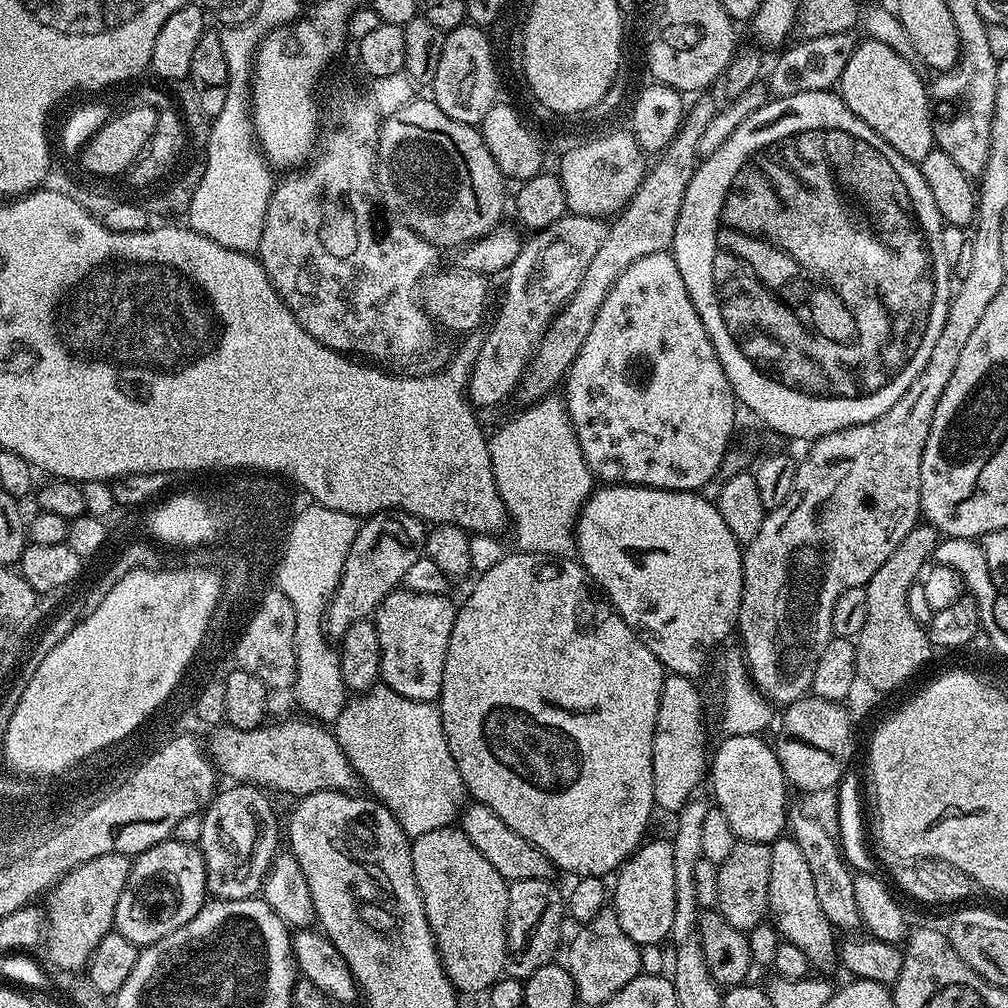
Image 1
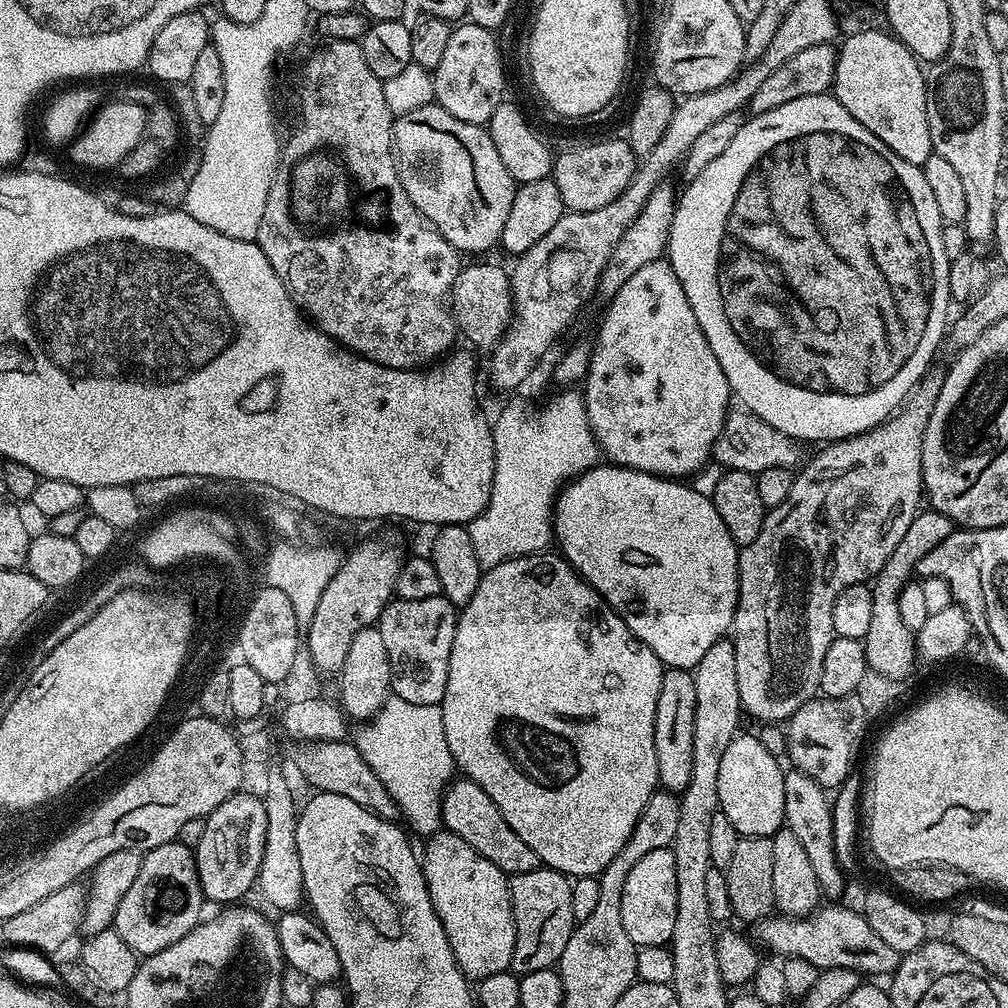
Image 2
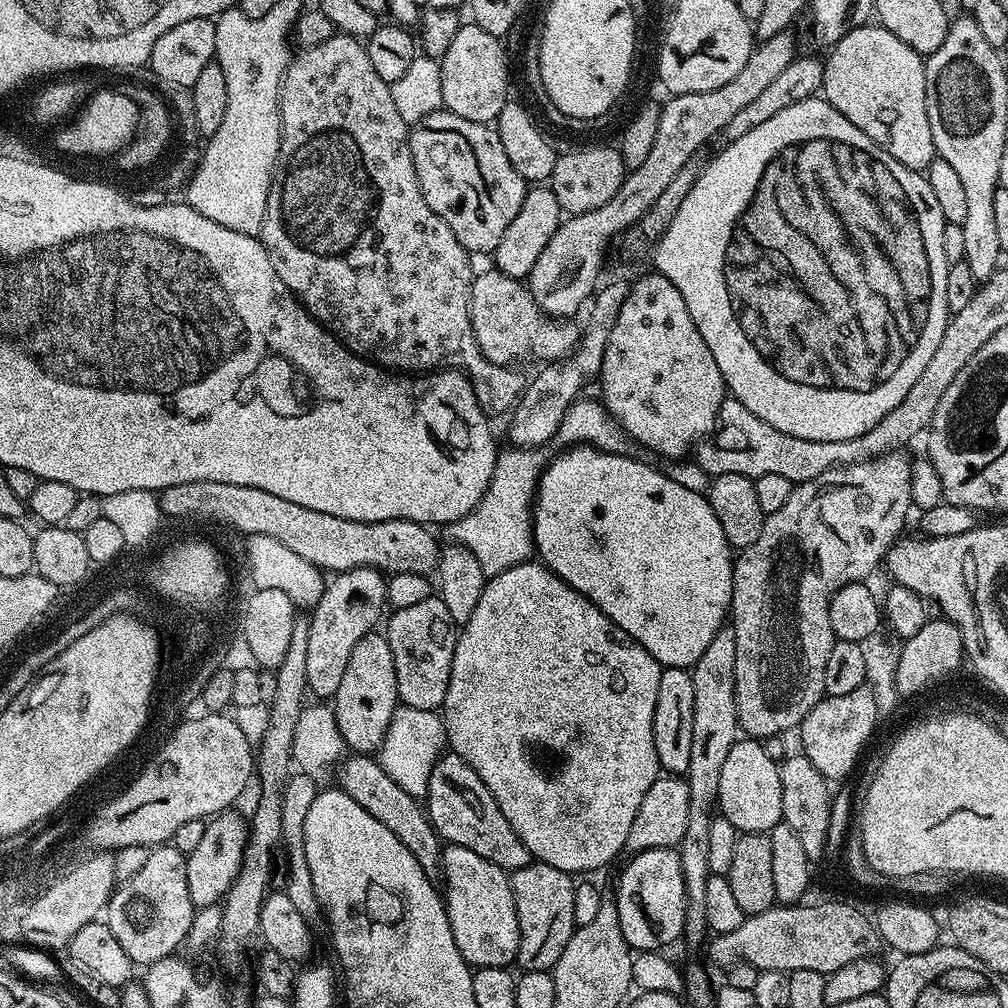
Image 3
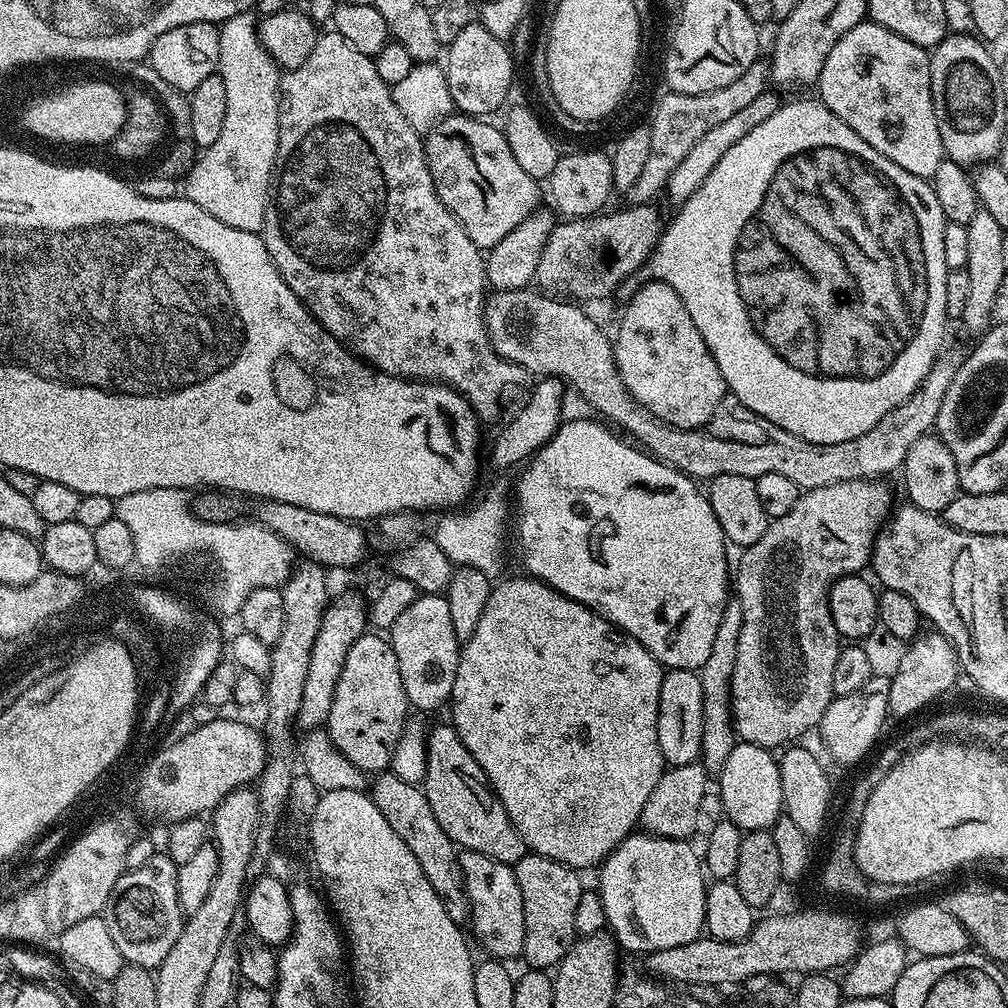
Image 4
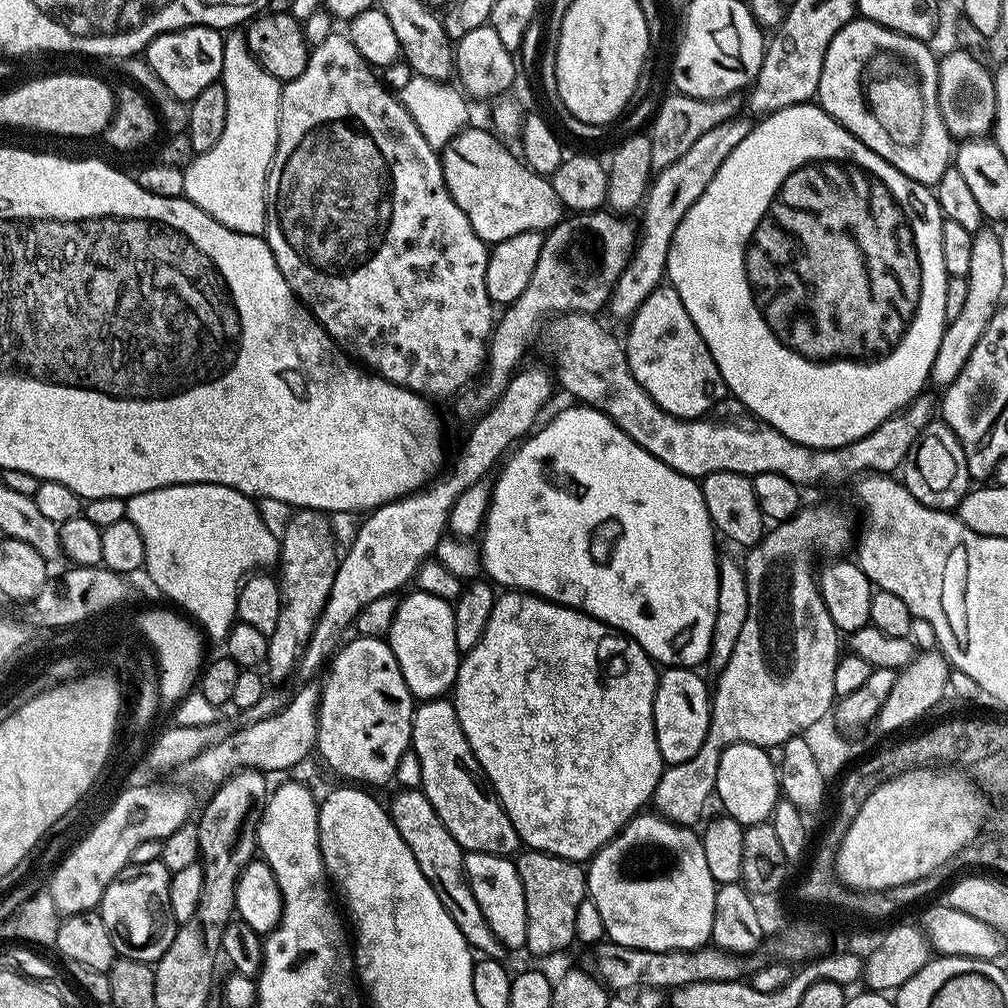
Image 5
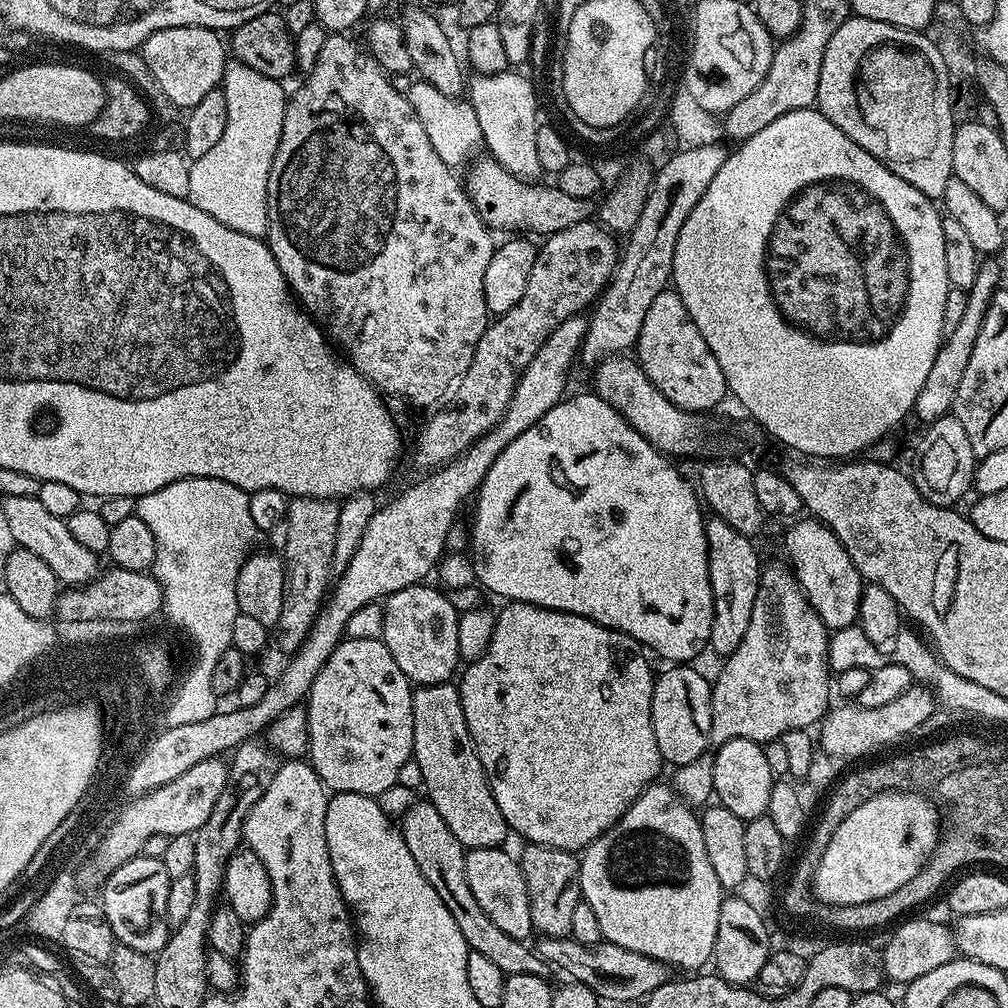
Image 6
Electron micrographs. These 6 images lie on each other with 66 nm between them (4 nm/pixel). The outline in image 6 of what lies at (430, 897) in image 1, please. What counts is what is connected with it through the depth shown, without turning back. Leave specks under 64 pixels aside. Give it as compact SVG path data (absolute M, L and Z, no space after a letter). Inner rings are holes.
M503 847L467 849L464 854L466 882L470 882L470 891L474 893L474 898L478 898L478 906L482 906L482 910L486 910L486 914L490 914L490 922L494 922L494 926L498 926L498 930L502 930L502 934L515 940L527 941L528 935L533 935L534 929L530 918L530 898L528 897L526 878L520 869L519 859L513 853L511 856L510 853L504 851Z

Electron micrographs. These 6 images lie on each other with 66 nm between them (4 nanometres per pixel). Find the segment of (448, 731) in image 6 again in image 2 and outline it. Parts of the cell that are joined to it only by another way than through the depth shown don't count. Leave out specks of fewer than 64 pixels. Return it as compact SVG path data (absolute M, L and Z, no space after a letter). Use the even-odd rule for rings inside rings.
M453 779L445 788L444 801L440 803L440 818L447 831L458 834L462 842L474 846L474 850L478 850L482 858L494 862L494 866L498 866L498 870L502 870L509 878L526 874L526 870L541 867L538 854L534 854L534 850L530 850L530 846L526 846L526 842L522 842L522 838L514 834L514 830L510 830L498 806L490 802L490 794L486 794L482 786L478 786L470 779Z

